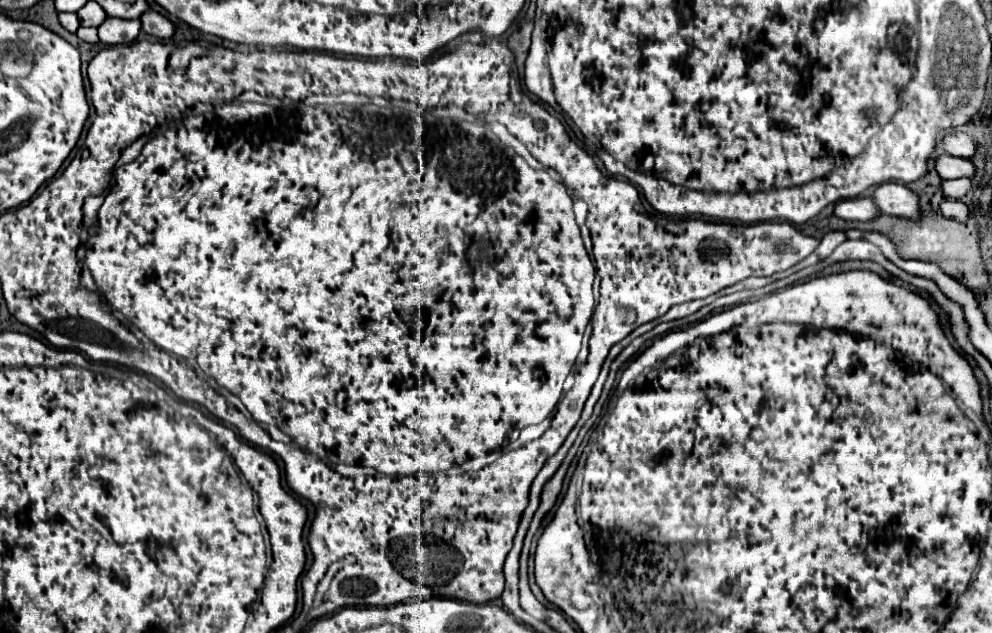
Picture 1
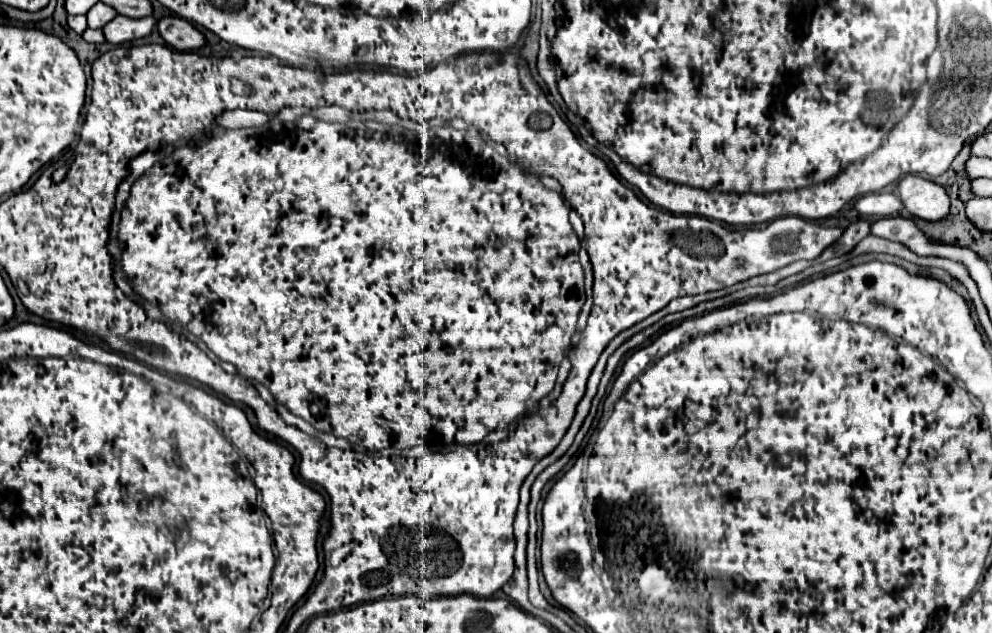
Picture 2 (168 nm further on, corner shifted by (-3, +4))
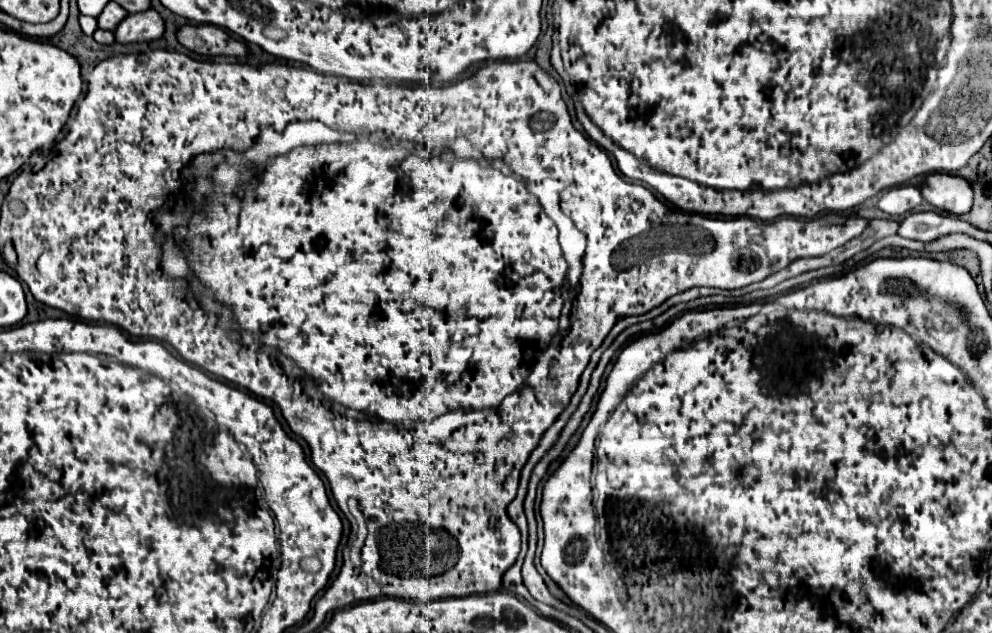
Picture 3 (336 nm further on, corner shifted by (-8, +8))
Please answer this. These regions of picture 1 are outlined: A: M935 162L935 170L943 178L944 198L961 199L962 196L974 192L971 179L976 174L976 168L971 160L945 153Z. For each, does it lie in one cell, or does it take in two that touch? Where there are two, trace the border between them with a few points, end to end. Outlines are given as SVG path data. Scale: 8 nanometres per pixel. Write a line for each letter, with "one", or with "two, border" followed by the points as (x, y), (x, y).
A: two, border (970, 179), (968, 177), (959, 177), (943, 180)

